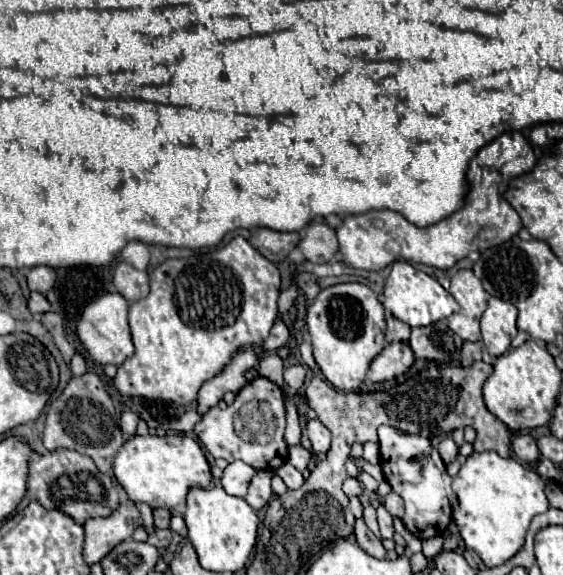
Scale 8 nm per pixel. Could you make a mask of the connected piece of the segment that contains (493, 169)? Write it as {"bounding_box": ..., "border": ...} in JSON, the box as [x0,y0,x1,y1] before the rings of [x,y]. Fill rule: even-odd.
{"bounding_box":[335,133,535,271],"border":[[[503,133],[489,145],[485,145],[471,161],[467,171],[469,195],[461,209],[451,213],[439,223],[429,227],[415,227],[395,211],[371,211],[365,215],[347,215],[341,225],[335,227],[337,251],[341,261],[353,269],[381,271],[395,261],[415,261],[429,267],[449,271],[457,261],[465,259],[471,251],[483,251],[513,239],[523,229],[521,217],[505,199],[507,183],[519,175],[525,175],[535,165],[533,145],[519,133]]]}

